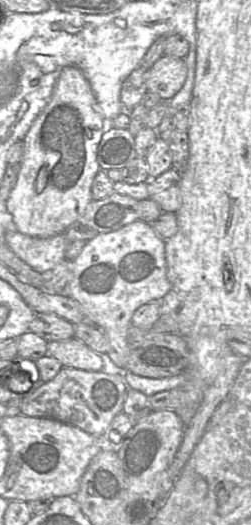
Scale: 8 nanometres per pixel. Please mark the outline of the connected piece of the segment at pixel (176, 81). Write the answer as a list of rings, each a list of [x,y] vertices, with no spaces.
[[[162,55],[147,70],[147,90],[158,94],[163,101],[170,101],[183,87],[188,68],[184,59]]]

